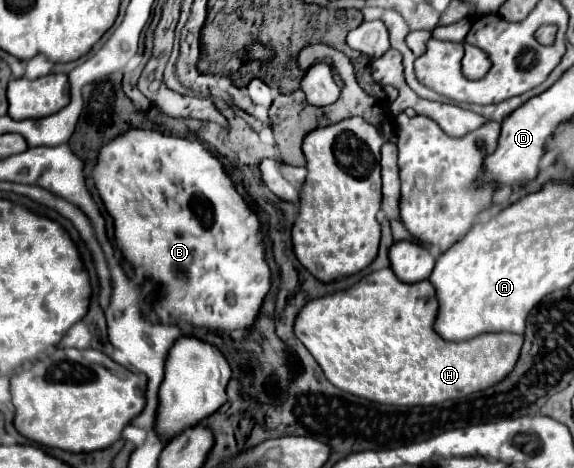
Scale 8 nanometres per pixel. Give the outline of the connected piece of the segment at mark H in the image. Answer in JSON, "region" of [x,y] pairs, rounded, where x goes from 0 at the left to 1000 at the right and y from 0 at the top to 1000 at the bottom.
{"region":[[[676,571],[634,588],[617,613],[533,647],[512,686],[512,716],[544,754],[578,823],[603,840],[672,865],[760,865],[780,853],[812,848],[868,818],[885,793],[892,793],[906,759],[909,716],[854,712],[833,716],[819,729],[774,729],[753,703],[760,665],[763,643],[749,600],[700,605]]]}

